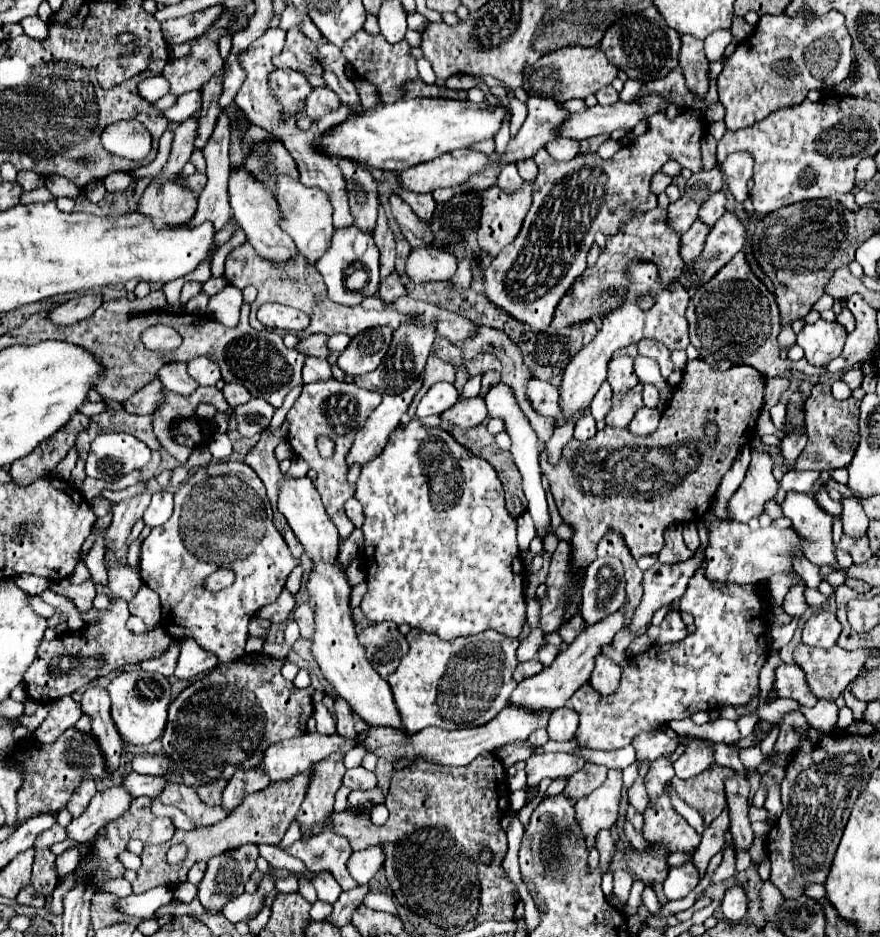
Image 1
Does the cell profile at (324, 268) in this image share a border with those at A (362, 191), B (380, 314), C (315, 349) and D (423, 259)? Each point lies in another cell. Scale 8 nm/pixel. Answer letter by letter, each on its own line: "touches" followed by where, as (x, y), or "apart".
A: touches (361, 230)
B: touches (333, 300)
C: apart
D: apart

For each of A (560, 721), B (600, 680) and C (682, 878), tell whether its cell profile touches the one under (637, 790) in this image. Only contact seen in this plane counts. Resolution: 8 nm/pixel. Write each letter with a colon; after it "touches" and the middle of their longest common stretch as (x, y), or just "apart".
A: apart
B: apart
C: apart

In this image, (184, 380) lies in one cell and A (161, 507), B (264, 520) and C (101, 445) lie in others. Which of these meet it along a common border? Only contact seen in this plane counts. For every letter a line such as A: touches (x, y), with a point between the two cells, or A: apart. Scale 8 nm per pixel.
A: apart
B: apart
C: apart

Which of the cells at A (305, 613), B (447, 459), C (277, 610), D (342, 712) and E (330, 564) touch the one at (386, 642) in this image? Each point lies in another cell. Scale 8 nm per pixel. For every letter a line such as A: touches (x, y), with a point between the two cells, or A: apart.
A: apart
B: touches (385, 621)
C: apart
D: apart
E: touches (367, 658)

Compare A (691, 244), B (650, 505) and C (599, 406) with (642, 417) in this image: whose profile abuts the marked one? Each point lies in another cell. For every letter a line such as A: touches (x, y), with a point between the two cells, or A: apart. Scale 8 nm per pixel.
A: apart
B: touches (647, 434)
C: apart

